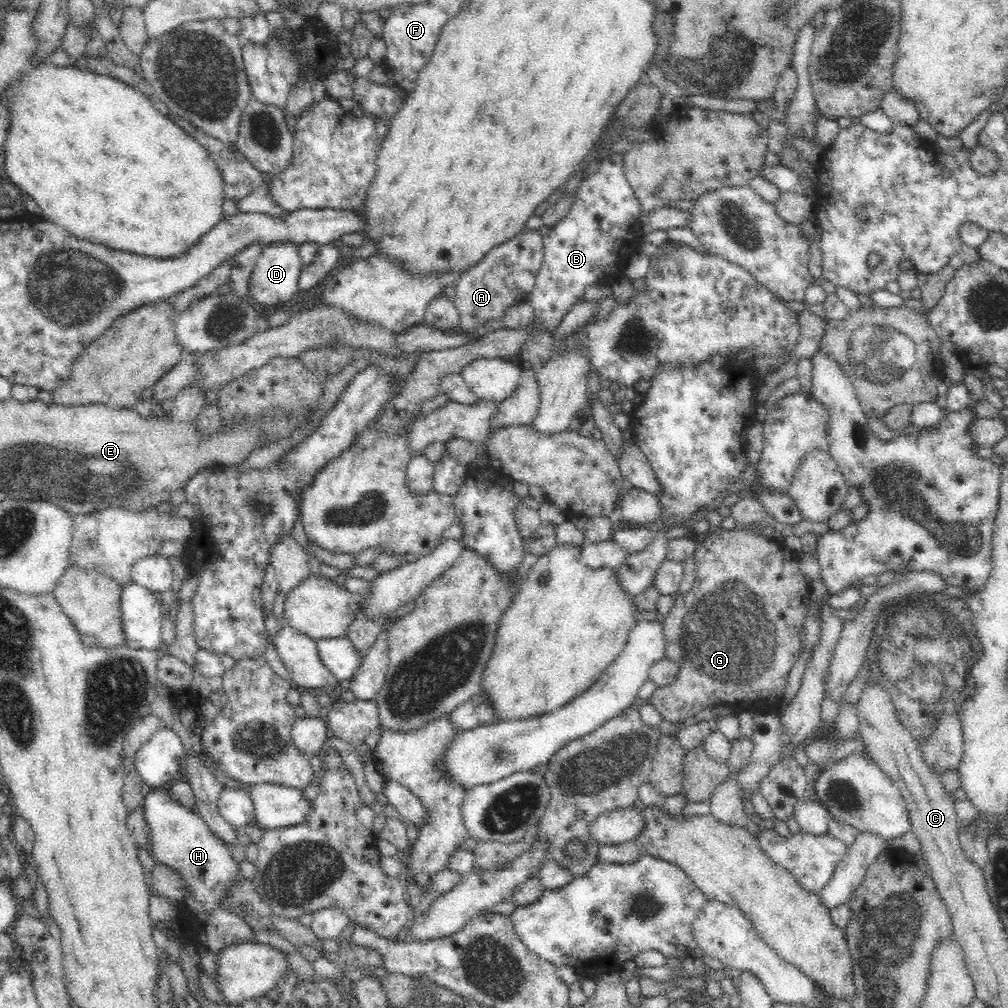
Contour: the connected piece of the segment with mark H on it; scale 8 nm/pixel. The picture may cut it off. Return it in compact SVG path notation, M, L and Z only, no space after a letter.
M150 792L143 800L143 813L146 819L146 824L149 828L149 840L150 840L150 854L156 860L156 862L162 862L174 869L180 871L184 876L184 879L188 881L187 900L185 903L180 904L178 910L179 922L183 924L183 932L180 936L182 940L200 940L204 944L210 946L210 950L219 952L223 948L231 947L235 944L242 944L243 942L250 942L252 940L251 932L252 928L244 922L242 918L234 916L227 911L220 908L220 904L223 903L225 894L224 890L227 890L232 884L232 881L237 878L241 878L238 865L234 863L231 857L232 848L228 848L227 844L223 843L219 837L215 836L215 833L207 827L204 819L196 811L192 813L190 808L182 806L180 803L174 802L174 799L168 798L164 792Z

